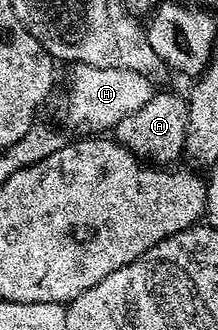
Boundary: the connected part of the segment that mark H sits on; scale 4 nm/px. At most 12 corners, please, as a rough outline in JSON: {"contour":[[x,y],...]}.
{"contour":[[71,64],[66,121],[102,135],[156,92],[127,69]]}

